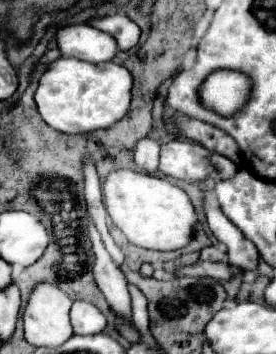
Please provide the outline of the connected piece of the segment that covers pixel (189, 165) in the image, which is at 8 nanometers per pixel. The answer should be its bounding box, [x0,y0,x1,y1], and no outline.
[159,138,239,182]

